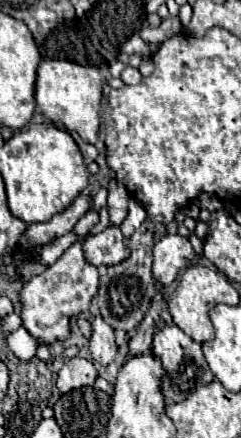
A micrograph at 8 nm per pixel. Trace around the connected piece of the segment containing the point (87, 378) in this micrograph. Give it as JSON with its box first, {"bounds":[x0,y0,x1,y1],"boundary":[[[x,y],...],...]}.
{"bounds":[57,357,97,393],"boundary":[[[71,357],[65,361],[65,365],[59,371],[57,387],[61,393],[69,393],[73,389],[93,385],[95,379],[97,379],[97,369],[91,361],[81,357]]]}

